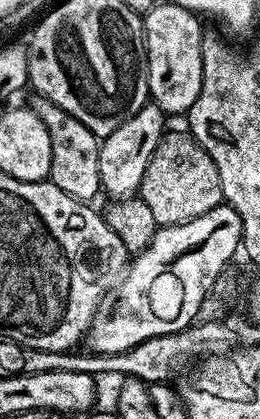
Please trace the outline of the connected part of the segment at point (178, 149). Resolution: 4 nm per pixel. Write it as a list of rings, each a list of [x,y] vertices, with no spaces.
[[[190,133],[164,134],[143,174],[141,197],[149,205],[159,227],[193,221],[224,202],[221,177],[213,157]]]

